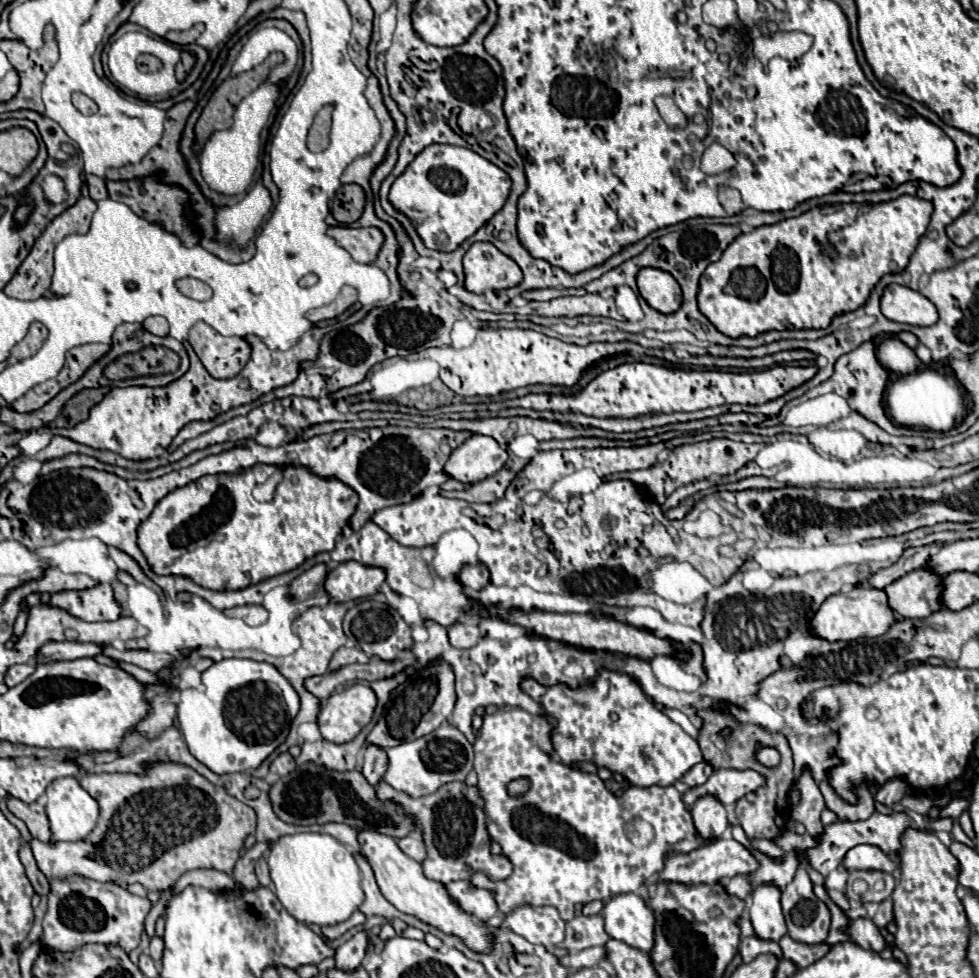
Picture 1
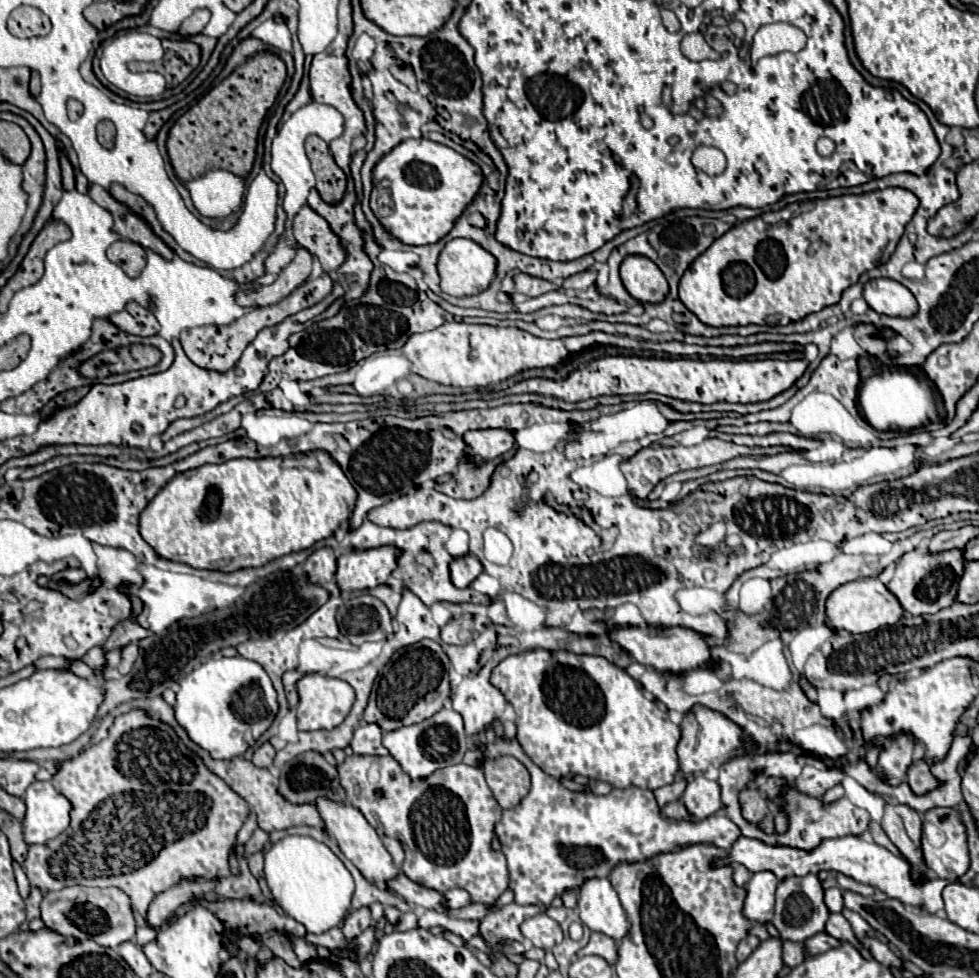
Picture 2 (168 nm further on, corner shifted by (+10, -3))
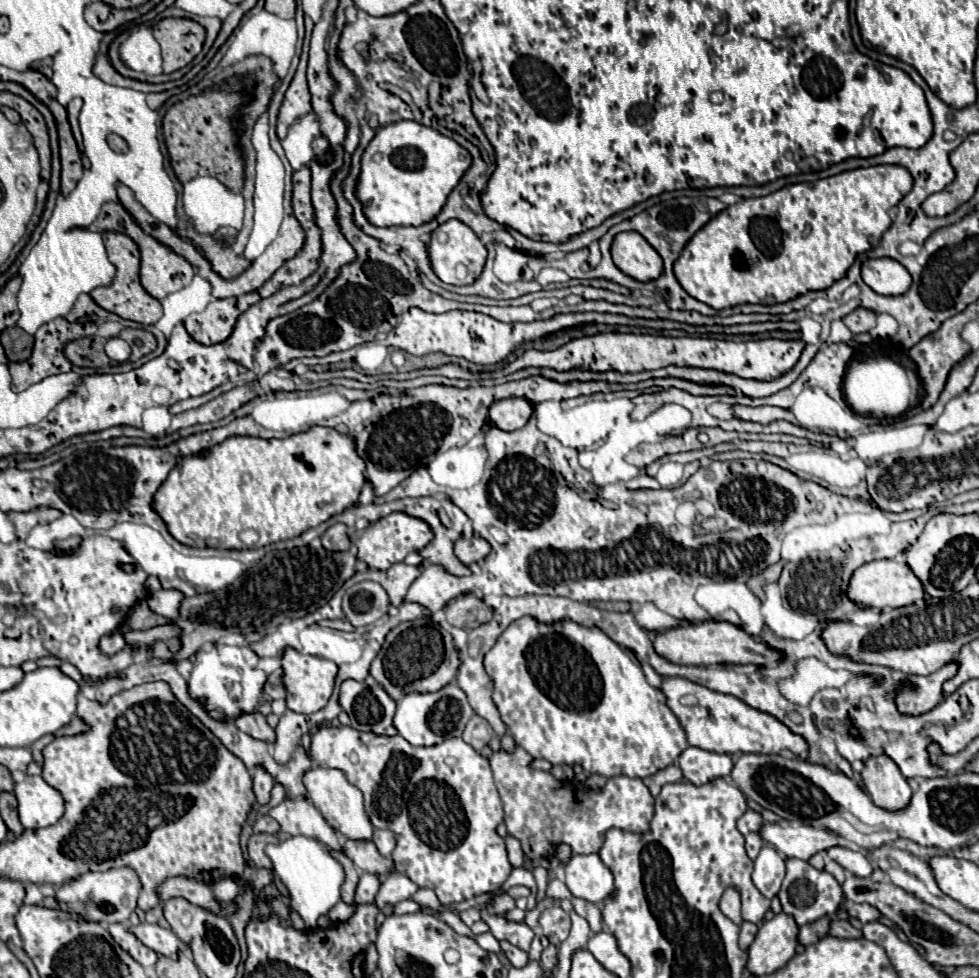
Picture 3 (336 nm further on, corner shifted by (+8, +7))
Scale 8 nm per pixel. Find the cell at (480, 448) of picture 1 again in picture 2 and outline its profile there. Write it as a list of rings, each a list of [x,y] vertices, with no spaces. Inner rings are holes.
[[[482,428],[464,434],[468,452],[474,462],[484,462],[506,454],[514,446],[514,432],[506,428]]]

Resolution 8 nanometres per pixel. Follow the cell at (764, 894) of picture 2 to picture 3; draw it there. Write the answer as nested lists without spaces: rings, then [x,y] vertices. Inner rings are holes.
[[[764,846],[758,854],[758,858],[754,860],[752,880],[754,880],[756,888],[766,898],[772,900],[780,890],[782,878],[784,878],[784,858],[772,846]]]

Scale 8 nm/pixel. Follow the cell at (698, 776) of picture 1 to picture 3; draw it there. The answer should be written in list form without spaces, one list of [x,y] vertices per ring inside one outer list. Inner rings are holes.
[[[686,678],[662,680],[662,692],[668,698],[670,710],[678,716],[690,746],[696,746],[696,748],[702,748],[708,752],[718,752],[718,754],[734,754],[734,752],[784,754],[784,752],[792,752],[796,756],[806,756],[806,752],[808,752],[808,744],[804,738],[792,734],[782,722],[778,722],[770,714],[750,708],[736,696],[708,690],[706,686],[694,684]],[[684,696],[694,696],[698,700],[698,704],[696,706],[680,704],[680,700]]]

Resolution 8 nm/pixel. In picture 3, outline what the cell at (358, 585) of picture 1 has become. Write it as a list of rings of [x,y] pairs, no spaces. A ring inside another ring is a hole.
[[[394,512],[386,518],[370,524],[370,528],[366,528],[362,532],[358,532],[358,530],[350,532],[350,542],[354,542],[354,546],[358,550],[356,558],[372,570],[388,570],[392,564],[402,562],[410,552],[422,550],[430,540],[432,540],[432,532],[426,522],[400,514],[400,512]]]

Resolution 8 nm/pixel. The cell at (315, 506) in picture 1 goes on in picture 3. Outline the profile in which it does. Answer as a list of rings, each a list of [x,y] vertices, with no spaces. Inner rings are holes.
[[[314,426],[308,432],[284,440],[232,436],[216,444],[208,454],[182,458],[154,494],[152,508],[164,520],[168,532],[184,546],[244,550],[262,548],[300,536],[334,514],[352,508],[364,484],[364,462],[356,454],[354,440],[334,428]]]

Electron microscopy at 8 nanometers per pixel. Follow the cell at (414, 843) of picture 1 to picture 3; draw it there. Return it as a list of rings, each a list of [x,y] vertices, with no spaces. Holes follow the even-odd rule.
[[[374,830],[372,842],[384,856],[390,856],[392,848],[396,848],[396,836],[392,836],[392,830]]]

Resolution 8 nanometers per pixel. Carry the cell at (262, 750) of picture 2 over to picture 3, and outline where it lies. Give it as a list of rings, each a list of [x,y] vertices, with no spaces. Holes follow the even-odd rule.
[[[252,712],[252,714],[240,714],[236,718],[236,726],[242,730],[242,732],[248,732],[248,736],[256,738],[256,740],[264,740],[264,742],[274,742],[276,740],[276,734],[274,730],[268,726],[266,718],[260,714],[260,712]]]

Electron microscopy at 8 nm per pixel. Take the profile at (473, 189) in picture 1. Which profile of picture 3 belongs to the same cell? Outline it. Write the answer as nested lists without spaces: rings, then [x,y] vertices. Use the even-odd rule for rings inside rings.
[[[402,120],[388,124],[376,132],[374,140],[362,156],[362,174],[356,192],[364,206],[366,218],[374,226],[422,226],[426,222],[432,222],[440,214],[450,192],[456,188],[470,166],[472,158],[458,142],[424,124]]]

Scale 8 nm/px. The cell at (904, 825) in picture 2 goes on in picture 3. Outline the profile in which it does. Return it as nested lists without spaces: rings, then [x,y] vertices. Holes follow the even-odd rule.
[[[888,756],[868,758],[864,762],[862,778],[872,802],[888,812],[906,808],[908,800],[912,800],[912,790],[906,778]]]

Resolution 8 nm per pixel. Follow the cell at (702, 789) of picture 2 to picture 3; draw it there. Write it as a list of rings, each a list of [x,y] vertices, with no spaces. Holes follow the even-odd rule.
[[[688,746],[680,754],[680,768],[688,782],[702,786],[716,778],[722,778],[724,774],[732,772],[732,758],[728,754],[716,754],[706,752],[694,746]]]

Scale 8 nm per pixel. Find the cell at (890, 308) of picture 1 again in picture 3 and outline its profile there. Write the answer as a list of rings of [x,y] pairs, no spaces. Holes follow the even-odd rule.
[[[892,258],[866,260],[862,264],[862,280],[882,296],[902,296],[912,284],[908,270]]]

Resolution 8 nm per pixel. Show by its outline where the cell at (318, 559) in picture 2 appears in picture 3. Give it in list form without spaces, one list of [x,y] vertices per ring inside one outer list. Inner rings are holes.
[[[334,524],[330,526],[324,536],[322,536],[322,546],[326,550],[332,550],[332,552],[344,552],[350,548],[350,540],[348,540],[348,534],[346,534],[346,526],[344,524]]]

